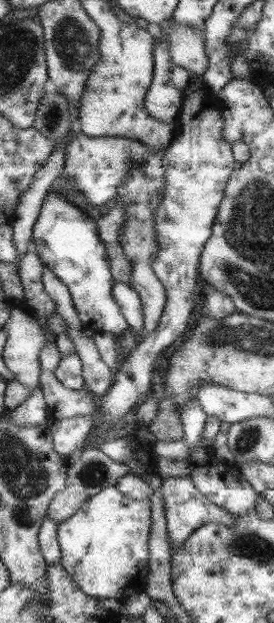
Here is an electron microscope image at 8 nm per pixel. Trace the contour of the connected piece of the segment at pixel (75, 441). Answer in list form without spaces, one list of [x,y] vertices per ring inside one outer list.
[[[75,416],[51,421],[49,429],[53,450],[65,458],[78,452],[85,446],[93,423],[91,416]]]

